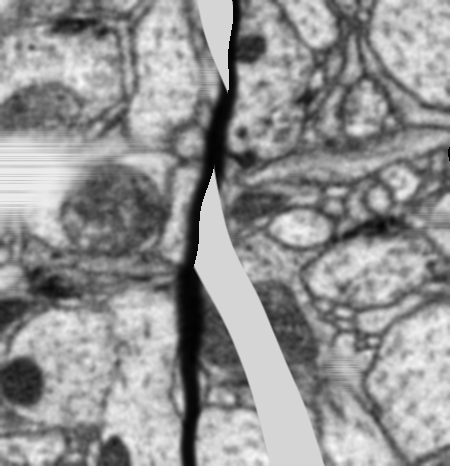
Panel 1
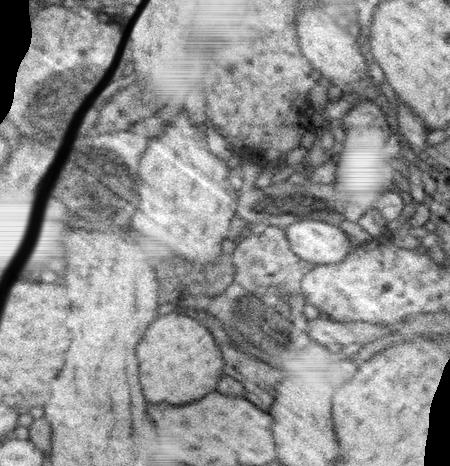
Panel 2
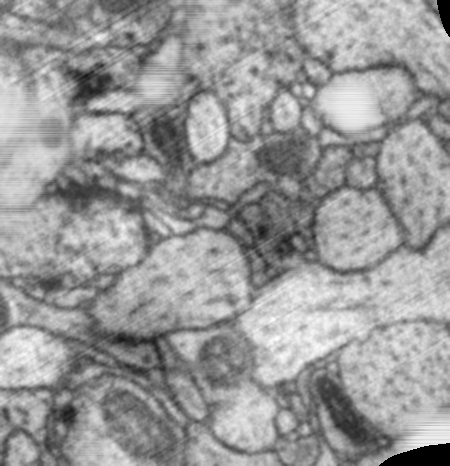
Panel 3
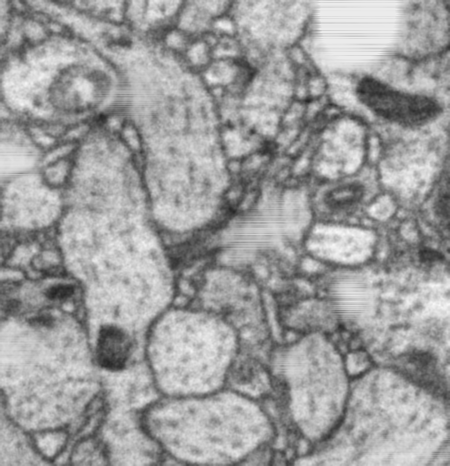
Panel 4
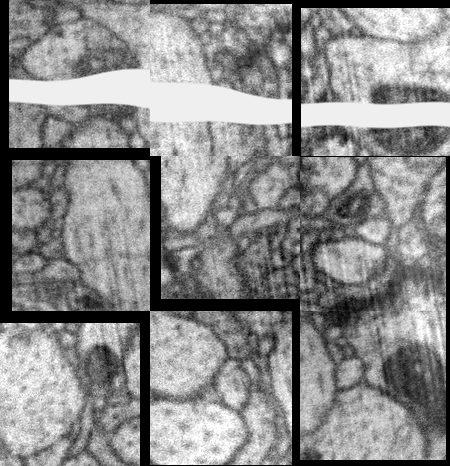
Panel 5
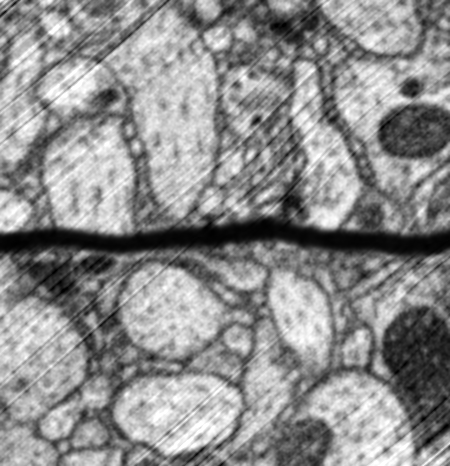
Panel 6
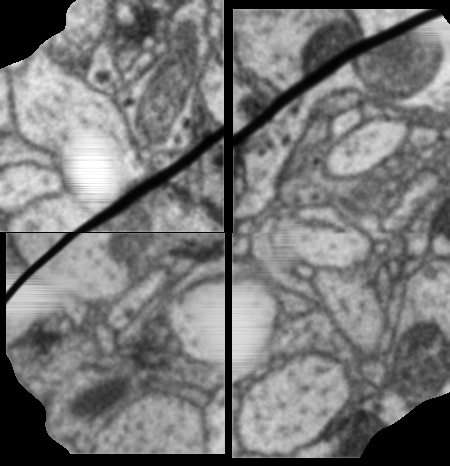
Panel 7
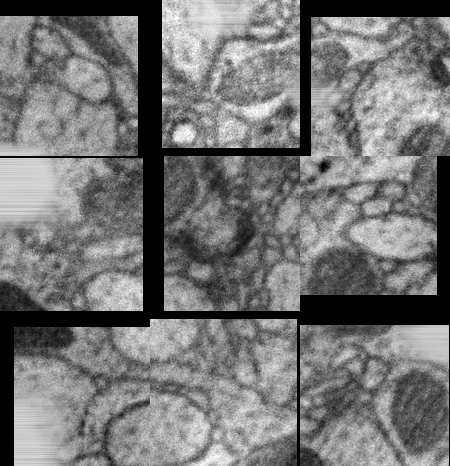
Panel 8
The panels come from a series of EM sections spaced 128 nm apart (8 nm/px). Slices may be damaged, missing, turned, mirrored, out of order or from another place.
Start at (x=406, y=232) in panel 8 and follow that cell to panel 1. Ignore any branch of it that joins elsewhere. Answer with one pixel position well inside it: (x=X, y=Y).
(x=301, y=228)

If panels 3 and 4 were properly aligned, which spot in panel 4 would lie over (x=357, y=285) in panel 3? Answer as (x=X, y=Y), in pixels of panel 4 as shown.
(x=142, y=348)

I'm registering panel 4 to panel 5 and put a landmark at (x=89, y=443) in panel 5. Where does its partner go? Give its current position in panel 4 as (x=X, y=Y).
(x=101, y=422)

